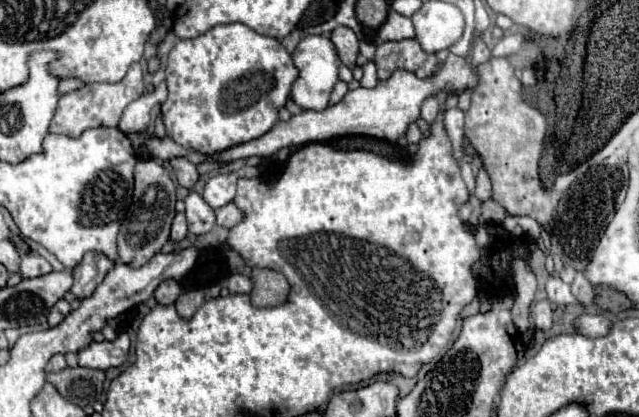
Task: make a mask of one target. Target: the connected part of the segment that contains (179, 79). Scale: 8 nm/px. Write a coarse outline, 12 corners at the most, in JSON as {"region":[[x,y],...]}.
{"region":[[243,23],[179,41],[167,135],[213,155],[291,97],[285,47]]}

